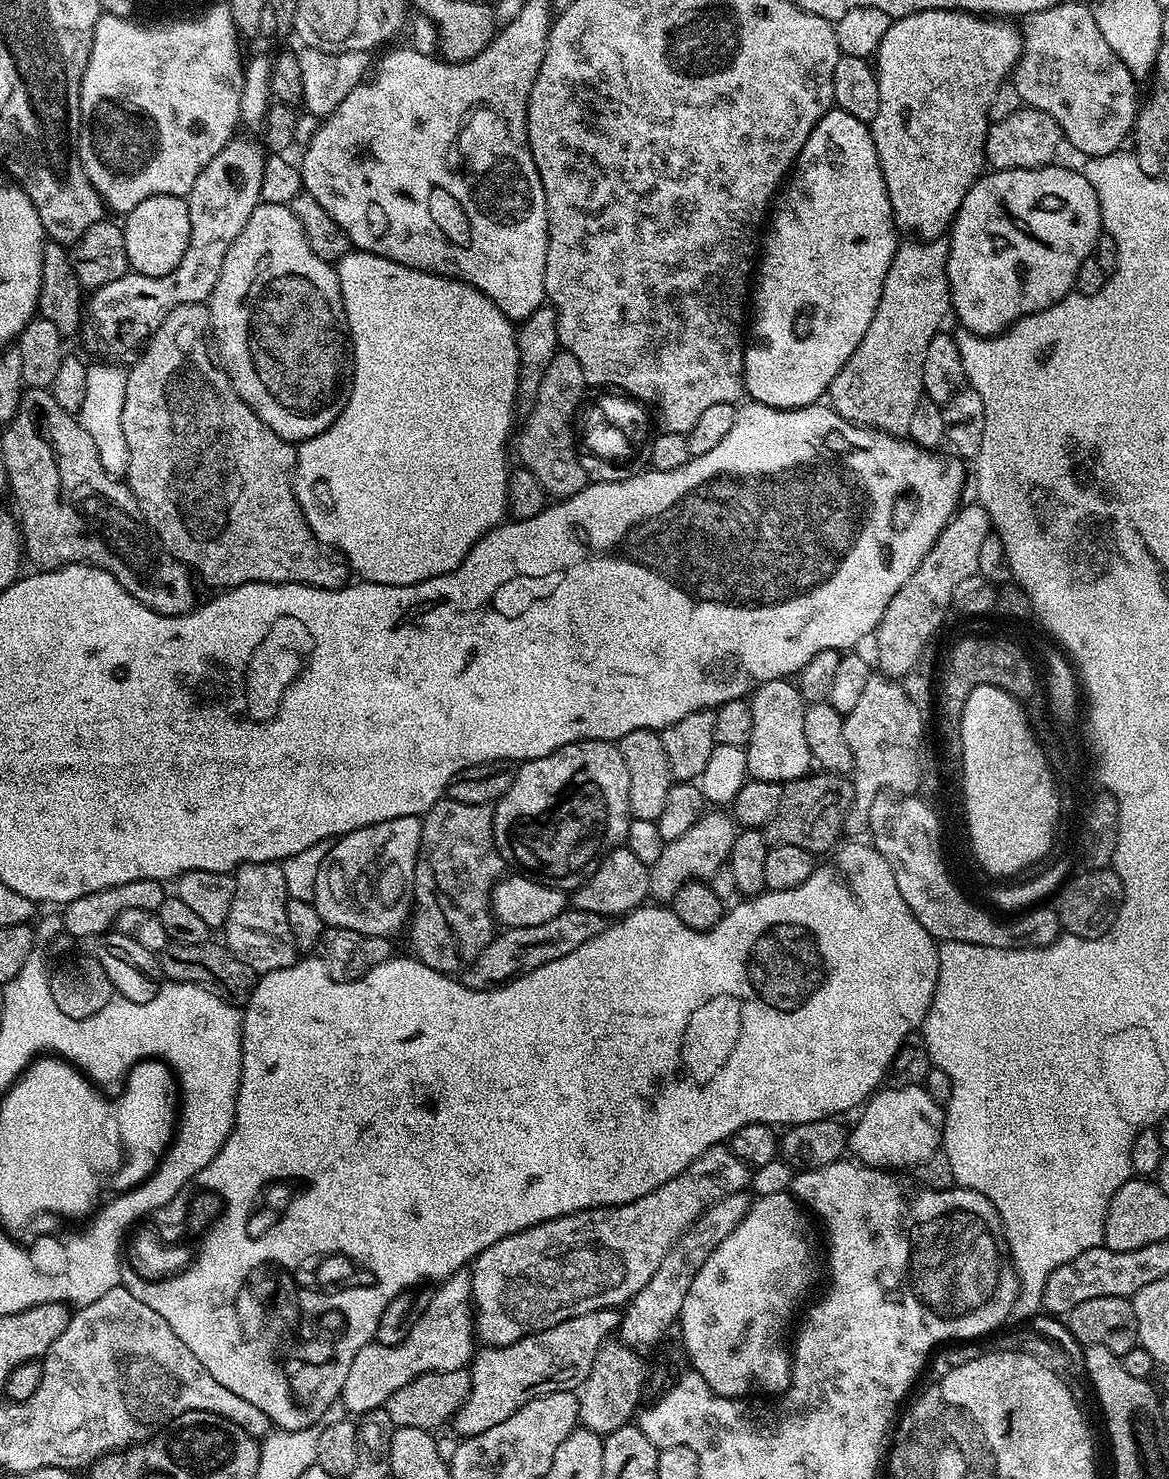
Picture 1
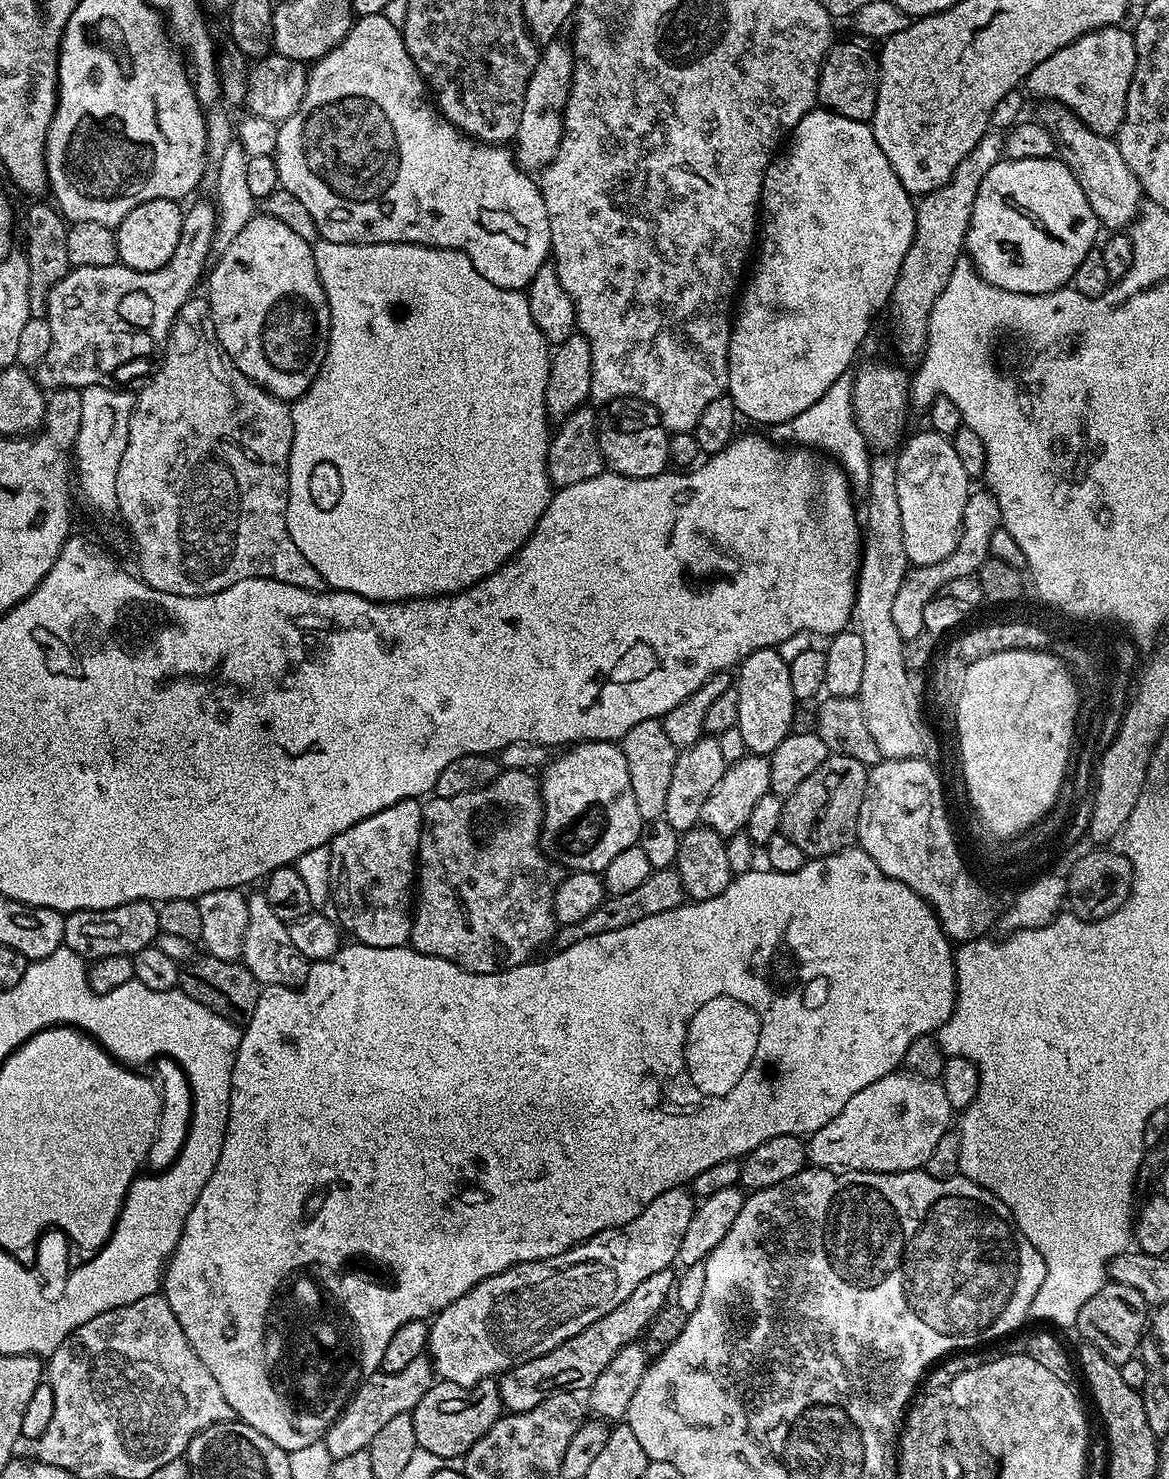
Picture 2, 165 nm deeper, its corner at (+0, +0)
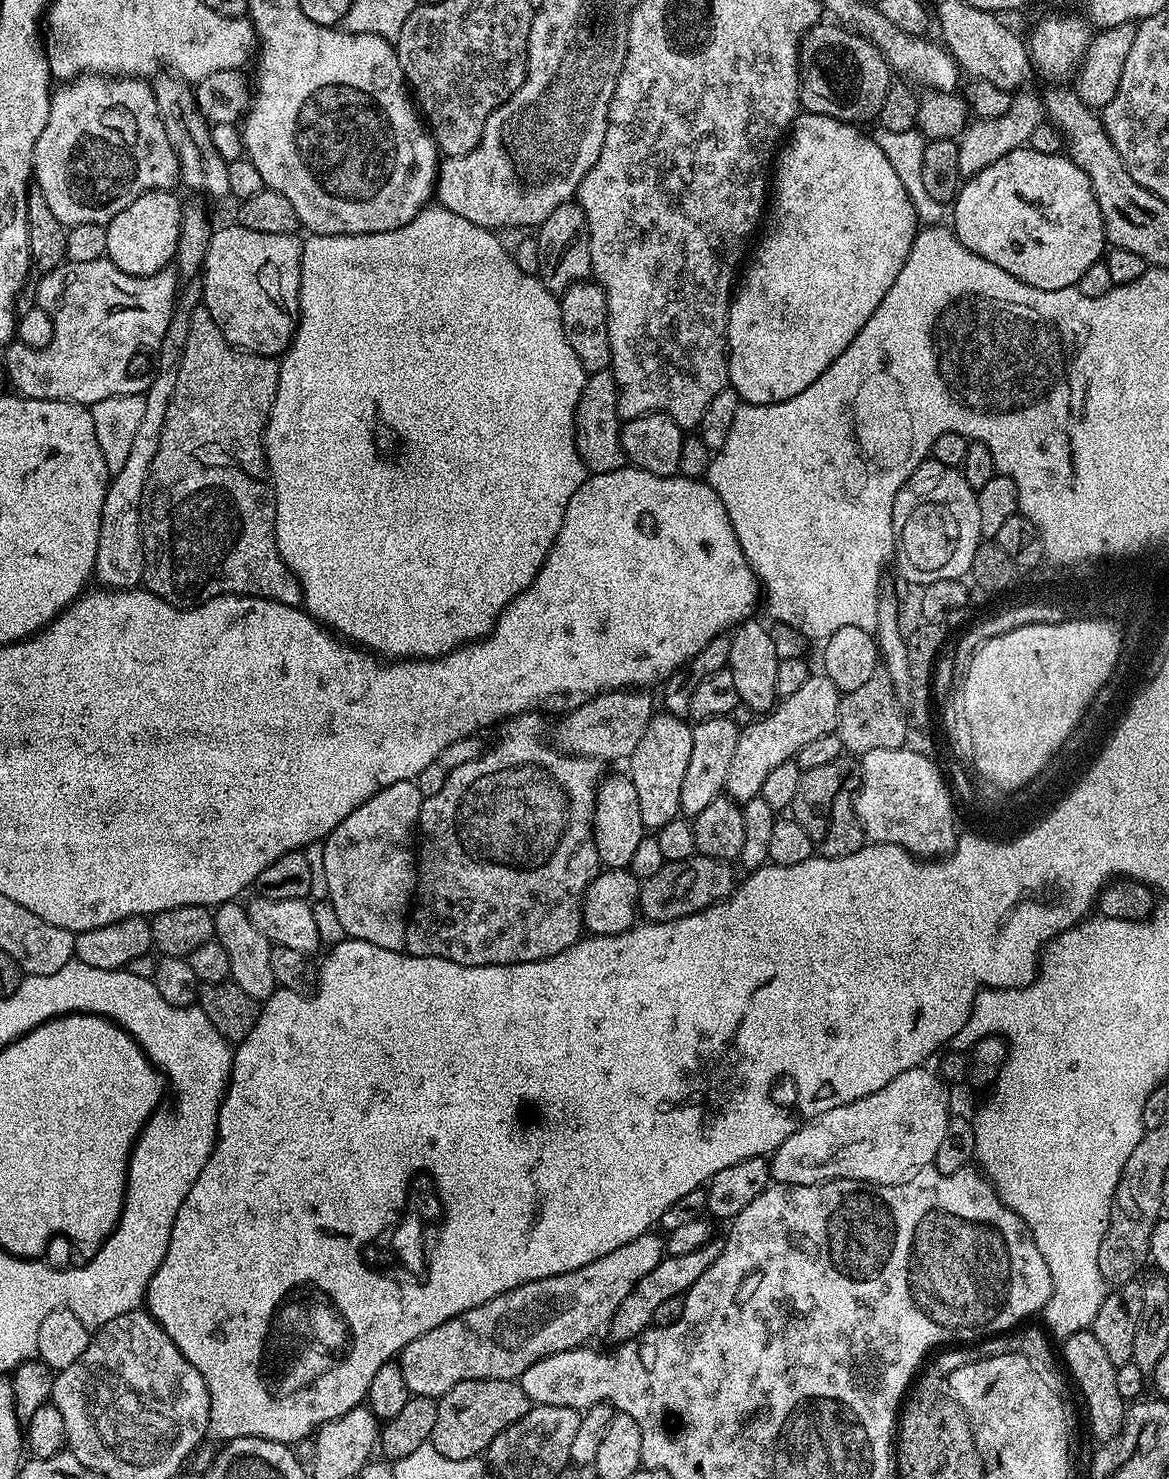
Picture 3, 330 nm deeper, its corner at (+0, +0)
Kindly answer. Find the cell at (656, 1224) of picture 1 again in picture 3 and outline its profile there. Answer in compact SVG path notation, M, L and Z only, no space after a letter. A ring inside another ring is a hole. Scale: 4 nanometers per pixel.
M655 1231L634 1238L634 1242L626 1242L626 1246L618 1246L618 1250L610 1250L606 1258L598 1258L598 1262L590 1262L590 1266L582 1266L573 1272L558 1274L550 1278L542 1278L534 1282L526 1282L506 1294L498 1294L490 1298L482 1306L474 1306L474 1310L466 1310L450 1322L442 1322L434 1330L422 1334L422 1338L414 1338L414 1342L401 1350L398 1363L402 1370L402 1378L406 1378L406 1386L413 1396L445 1396L458 1382L467 1380L516 1380L534 1362L546 1358L550 1354L558 1354L562 1350L578 1348L589 1343L588 1340L600 1327L607 1325L615 1312L620 1308L622 1298L634 1290L634 1286L666 1255L666 1240L663 1235L656 1236Z

